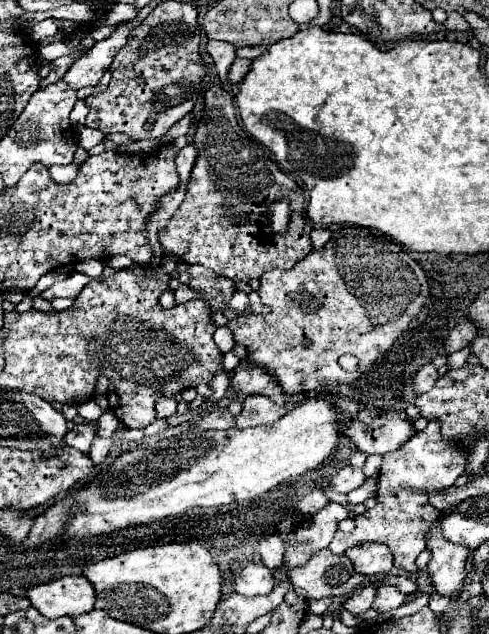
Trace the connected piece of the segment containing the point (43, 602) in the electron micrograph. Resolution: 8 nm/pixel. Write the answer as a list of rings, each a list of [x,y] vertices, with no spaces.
[[[60,577],[56,581],[36,585],[28,591],[32,607],[36,607],[44,617],[78,617],[80,613],[90,613],[96,603],[96,591],[86,577]]]

